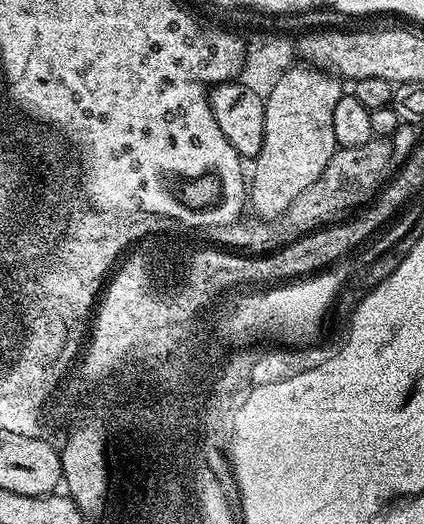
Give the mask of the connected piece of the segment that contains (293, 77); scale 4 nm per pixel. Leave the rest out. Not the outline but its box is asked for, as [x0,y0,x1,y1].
[250,65,342,221]

